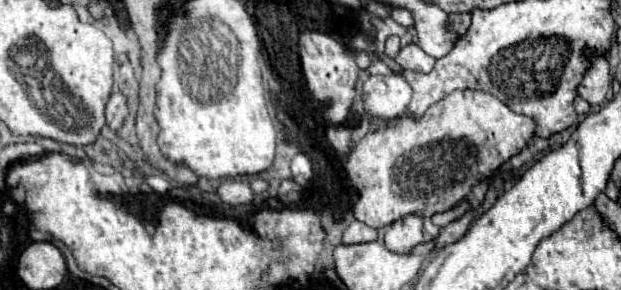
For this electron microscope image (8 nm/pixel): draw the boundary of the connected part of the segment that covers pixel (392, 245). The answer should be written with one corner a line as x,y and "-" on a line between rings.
410,213
398,221
394,221
388,229
386,229
386,247
390,251
398,251
398,253
406,253
410,251
414,245
432,241
434,237
430,237
424,229
424,219
422,215

